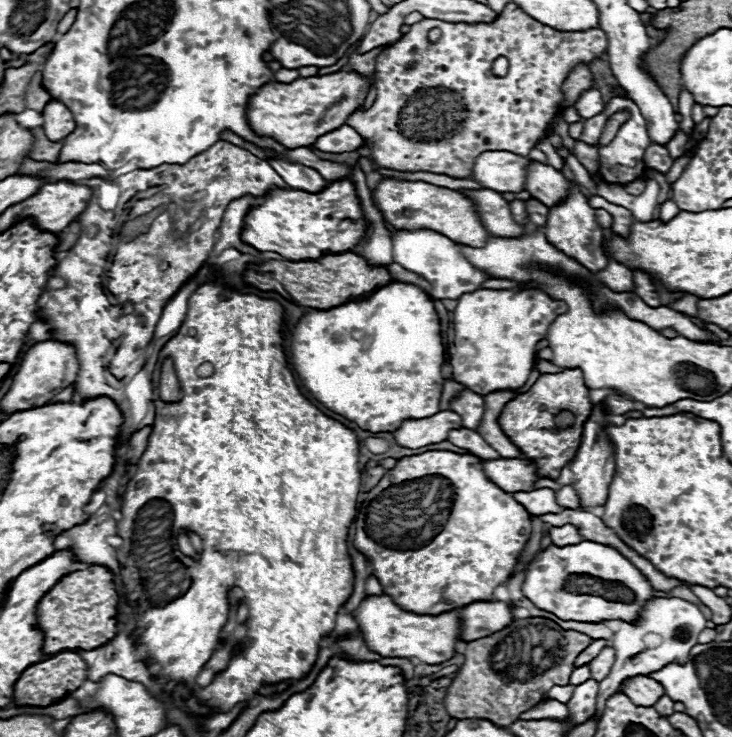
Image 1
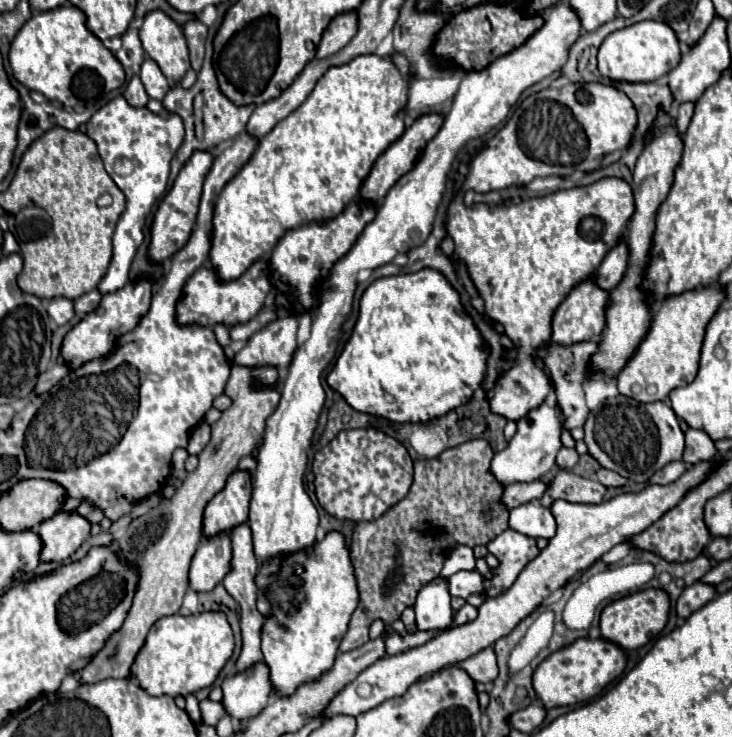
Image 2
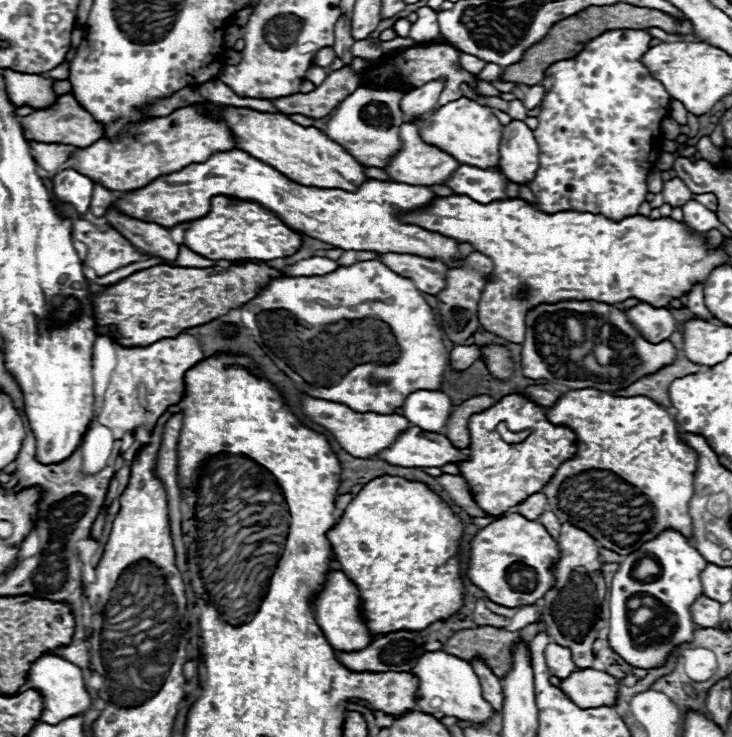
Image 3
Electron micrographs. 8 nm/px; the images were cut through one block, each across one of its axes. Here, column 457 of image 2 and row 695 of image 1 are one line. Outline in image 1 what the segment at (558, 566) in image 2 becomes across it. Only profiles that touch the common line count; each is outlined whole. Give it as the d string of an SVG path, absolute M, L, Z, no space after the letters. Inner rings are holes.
M634 676L626 686L622 686L622 692L638 706L654 706L664 696L662 684L646 676Z

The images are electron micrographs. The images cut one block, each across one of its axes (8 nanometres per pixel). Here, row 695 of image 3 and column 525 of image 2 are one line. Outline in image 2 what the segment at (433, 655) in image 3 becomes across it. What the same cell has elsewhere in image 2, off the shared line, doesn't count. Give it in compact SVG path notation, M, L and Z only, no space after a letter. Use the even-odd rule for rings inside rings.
M546 402L540 404L536 410L528 412L524 418L518 420L518 430L514 438L508 442L508 446L502 452L496 452L492 458L492 474L496 474L496 480L500 480L504 486L512 482L534 482L540 476L548 474L554 466L554 458L558 450L562 448L562 436L564 432L564 416L558 406L548 406Z

